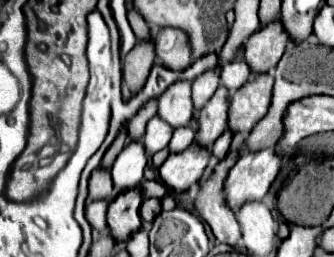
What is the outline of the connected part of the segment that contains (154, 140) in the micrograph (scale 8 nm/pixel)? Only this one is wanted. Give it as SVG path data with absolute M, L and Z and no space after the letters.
M152 117L152 121L148 121L146 125L146 135L144 135L144 149L148 153L148 159L158 153L160 149L164 149L168 145L172 137L172 127L164 121L160 121L160 117Z

